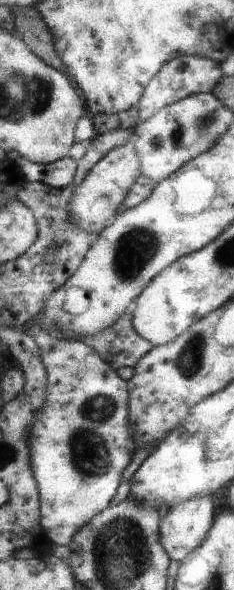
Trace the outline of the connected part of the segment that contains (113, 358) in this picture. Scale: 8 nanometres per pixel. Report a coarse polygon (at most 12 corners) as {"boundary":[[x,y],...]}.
{"boundary":[[134,309],[110,329],[80,339],[117,370],[137,368],[155,349],[136,329]]}

